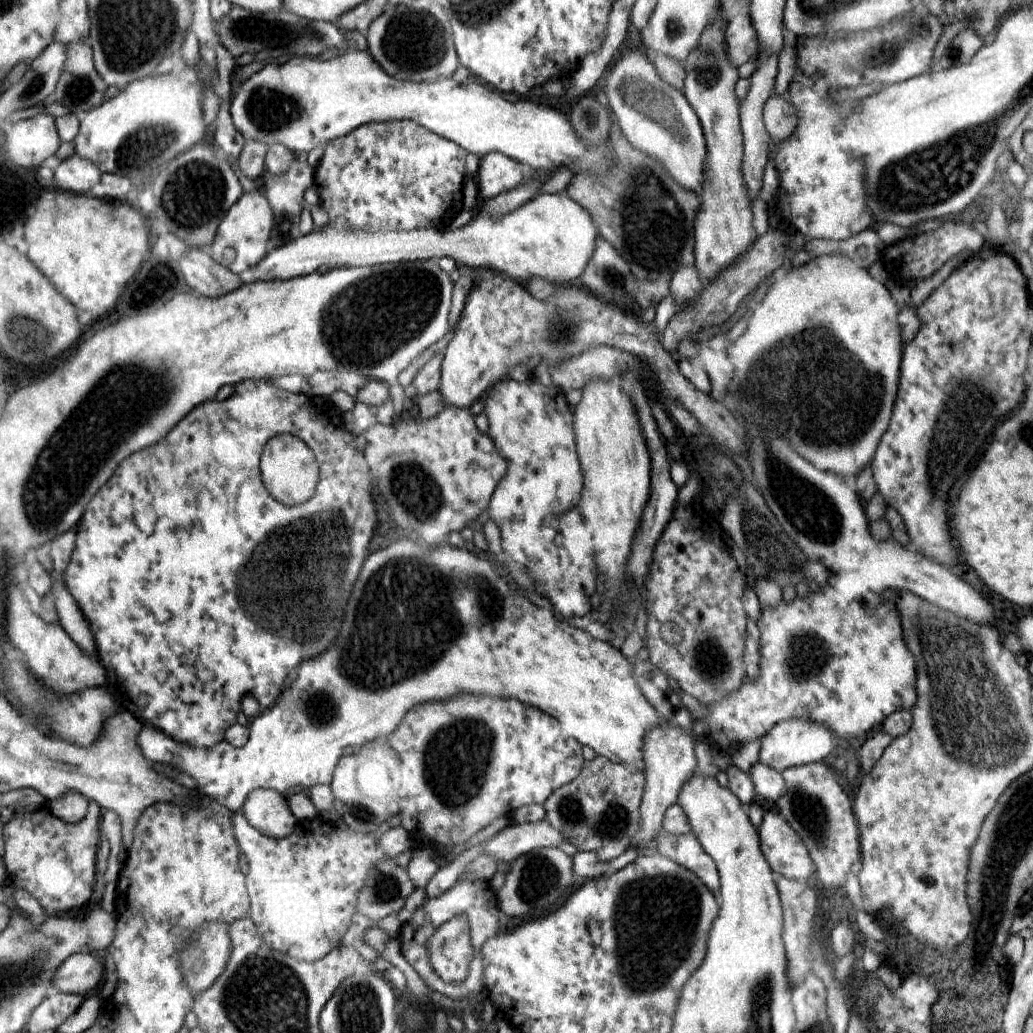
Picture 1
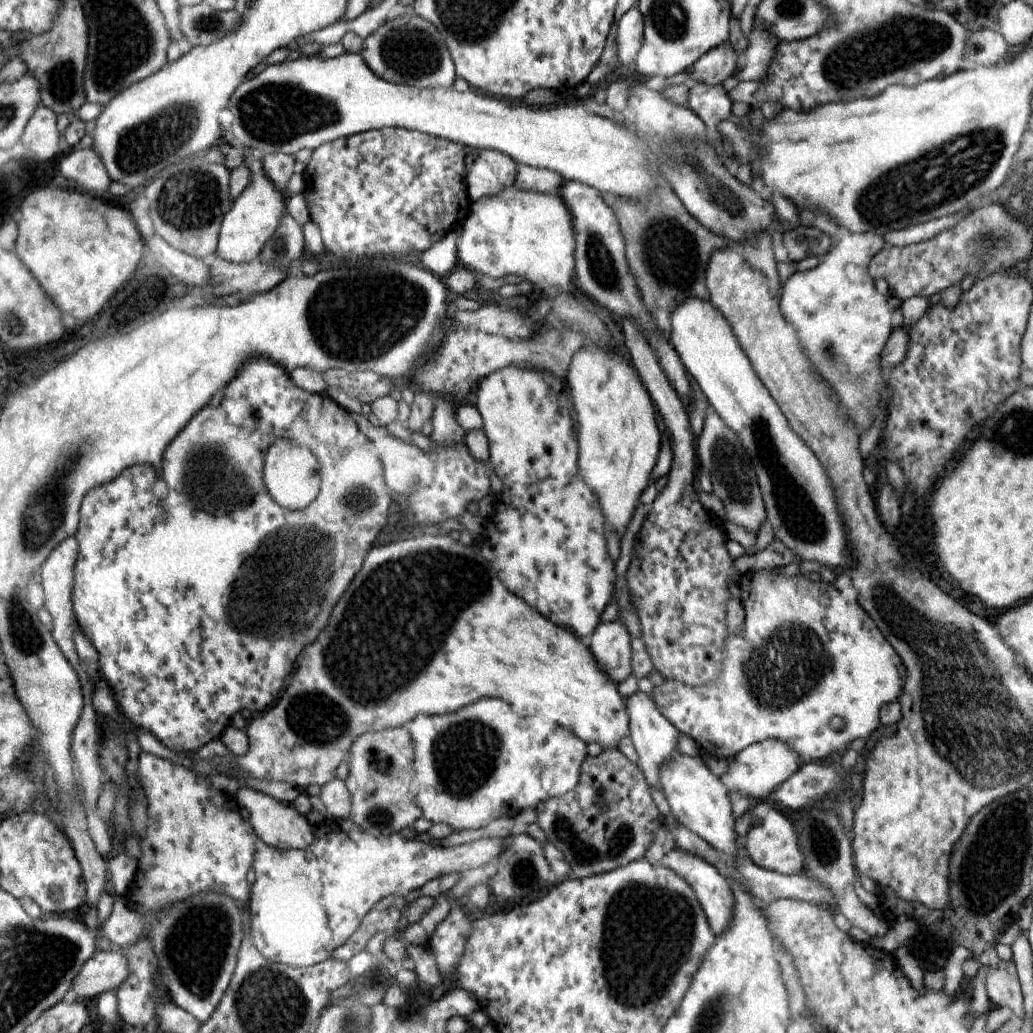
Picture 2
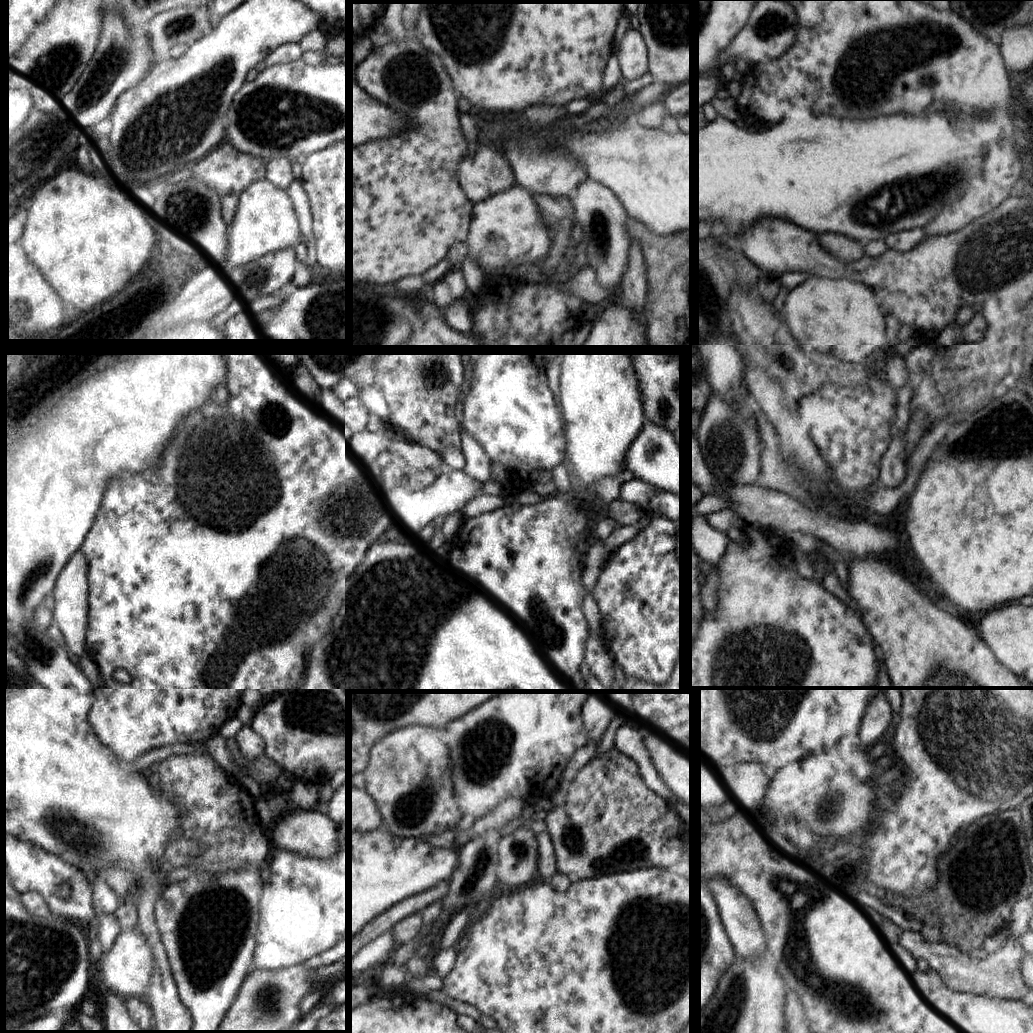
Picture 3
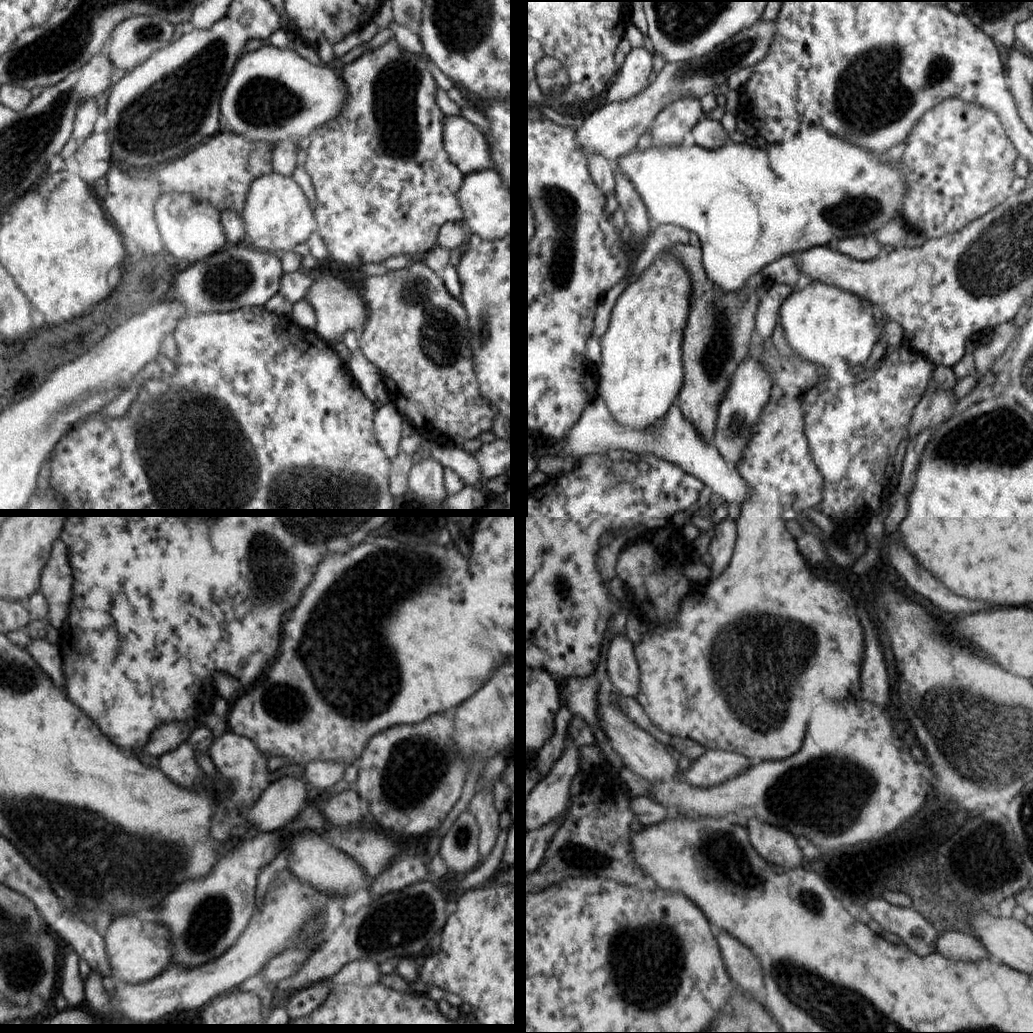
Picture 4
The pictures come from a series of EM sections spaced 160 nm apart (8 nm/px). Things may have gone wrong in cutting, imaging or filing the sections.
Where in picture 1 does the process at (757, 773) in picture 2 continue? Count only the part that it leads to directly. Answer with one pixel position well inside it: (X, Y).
(791, 744)

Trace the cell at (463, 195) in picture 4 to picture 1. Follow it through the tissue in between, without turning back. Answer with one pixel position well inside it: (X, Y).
(552, 238)

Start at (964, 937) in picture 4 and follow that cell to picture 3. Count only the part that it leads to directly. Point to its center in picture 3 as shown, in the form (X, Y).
(999, 975)

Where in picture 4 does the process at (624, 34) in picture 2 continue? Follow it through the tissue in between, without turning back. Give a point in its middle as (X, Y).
(634, 78)

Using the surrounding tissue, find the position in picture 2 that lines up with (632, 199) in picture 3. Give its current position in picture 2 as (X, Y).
(628, 192)

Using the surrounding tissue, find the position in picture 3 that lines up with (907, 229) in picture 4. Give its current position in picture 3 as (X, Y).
(904, 230)

